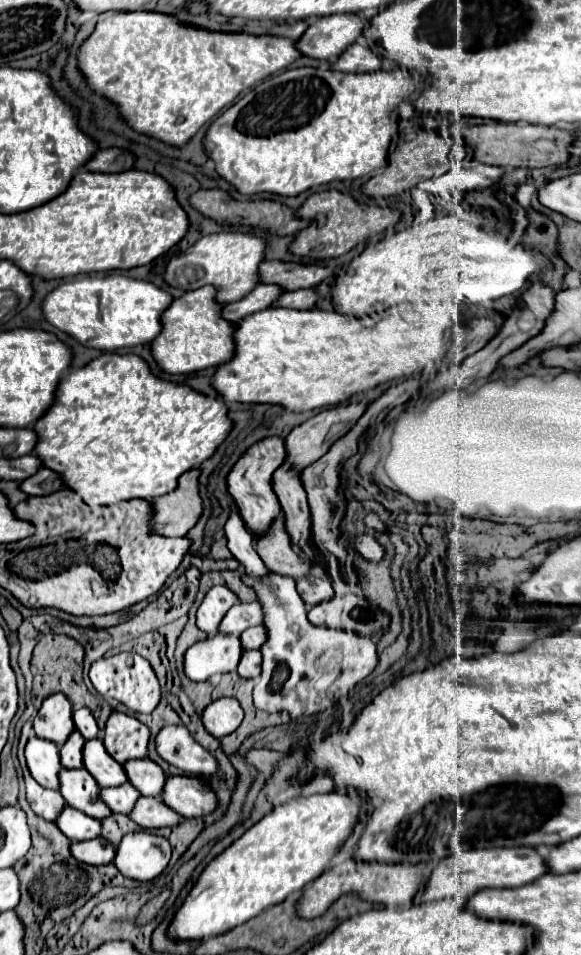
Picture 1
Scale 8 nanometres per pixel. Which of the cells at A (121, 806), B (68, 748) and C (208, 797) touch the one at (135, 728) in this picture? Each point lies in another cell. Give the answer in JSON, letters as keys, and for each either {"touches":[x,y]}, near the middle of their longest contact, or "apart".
{"A":"apart","B":"apart","C":"apart"}

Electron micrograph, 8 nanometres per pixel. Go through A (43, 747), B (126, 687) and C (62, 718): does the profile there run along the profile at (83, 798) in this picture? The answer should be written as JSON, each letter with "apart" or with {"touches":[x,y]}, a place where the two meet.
{"A":{"touches":[58,778]},"B":"apart","C":"apart"}

